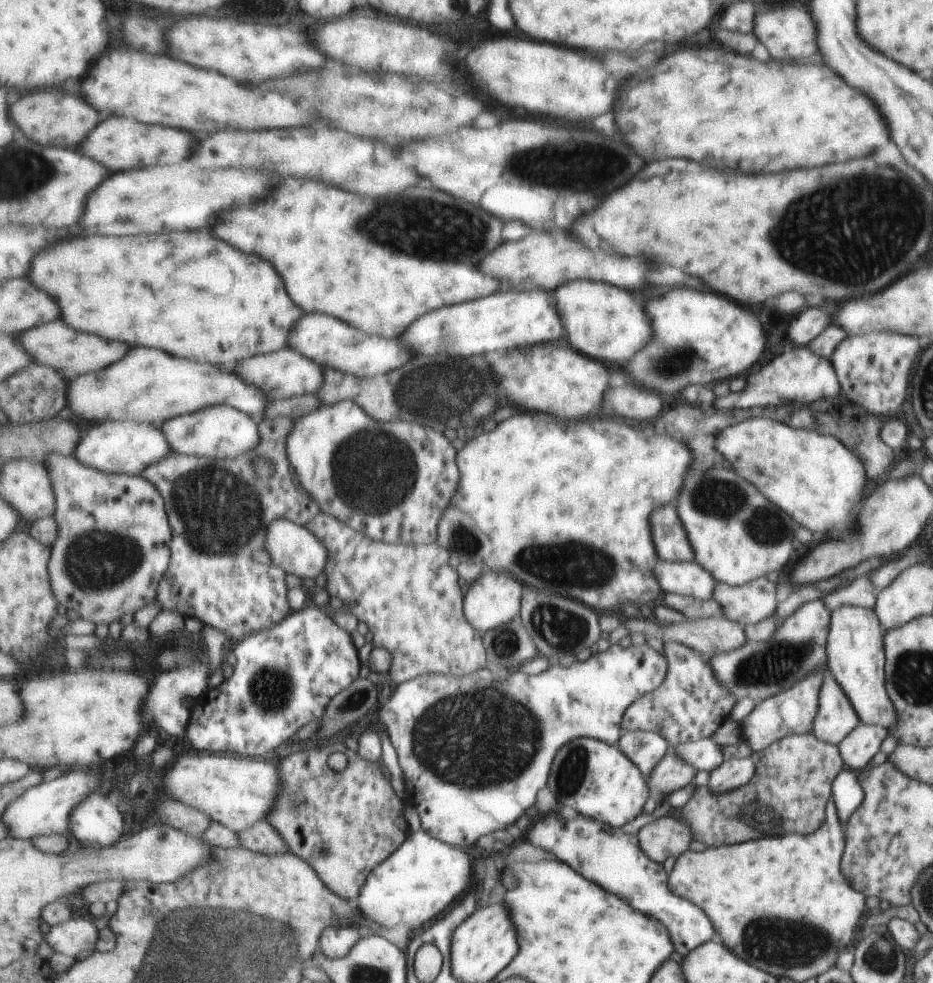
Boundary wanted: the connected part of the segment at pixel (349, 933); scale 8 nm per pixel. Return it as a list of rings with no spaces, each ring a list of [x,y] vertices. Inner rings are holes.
[[[358,925],[330,926],[323,929],[319,948],[331,958],[346,955],[361,938]]]

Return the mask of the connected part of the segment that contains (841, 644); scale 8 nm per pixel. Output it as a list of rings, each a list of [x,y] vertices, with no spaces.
[[[840,606],[831,611],[828,622],[827,665],[855,711],[859,724],[879,725],[889,731],[896,726],[898,714],[883,688],[883,643],[881,626],[874,609]]]

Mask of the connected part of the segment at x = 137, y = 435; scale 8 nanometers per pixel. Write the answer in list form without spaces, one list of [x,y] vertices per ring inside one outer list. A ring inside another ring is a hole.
[[[105,421],[98,423],[80,438],[73,457],[83,464],[104,473],[143,474],[150,464],[160,461],[171,452],[172,446],[165,440],[165,435],[155,422],[140,423],[135,421]]]

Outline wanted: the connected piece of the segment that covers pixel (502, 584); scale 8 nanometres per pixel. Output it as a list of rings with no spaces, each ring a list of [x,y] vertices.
[[[483,570],[481,574],[468,585],[468,590],[464,596],[464,615],[472,628],[484,633],[486,630],[501,626],[509,622],[511,618],[515,618],[520,614],[519,598],[521,596],[521,584],[517,580],[513,580],[511,575],[499,574],[498,572]]]

